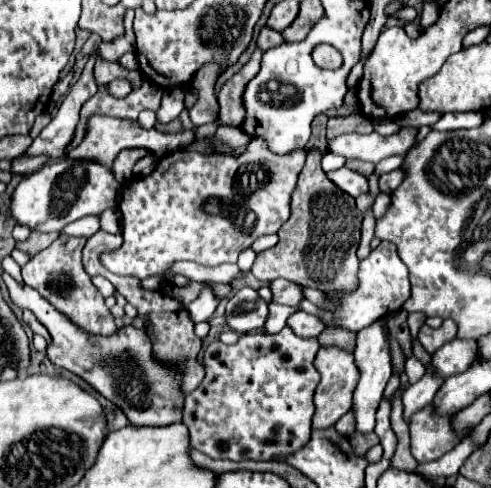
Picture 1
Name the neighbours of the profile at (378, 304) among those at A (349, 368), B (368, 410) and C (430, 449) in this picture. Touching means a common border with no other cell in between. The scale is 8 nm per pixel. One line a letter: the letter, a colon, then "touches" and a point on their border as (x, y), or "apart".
A: apart
B: touches (367, 326)
C: apart

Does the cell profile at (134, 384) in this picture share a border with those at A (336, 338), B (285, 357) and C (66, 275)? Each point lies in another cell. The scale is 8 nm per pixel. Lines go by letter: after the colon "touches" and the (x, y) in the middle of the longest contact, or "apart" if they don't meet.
A: apart
B: touches (181, 407)
C: touches (65, 315)

